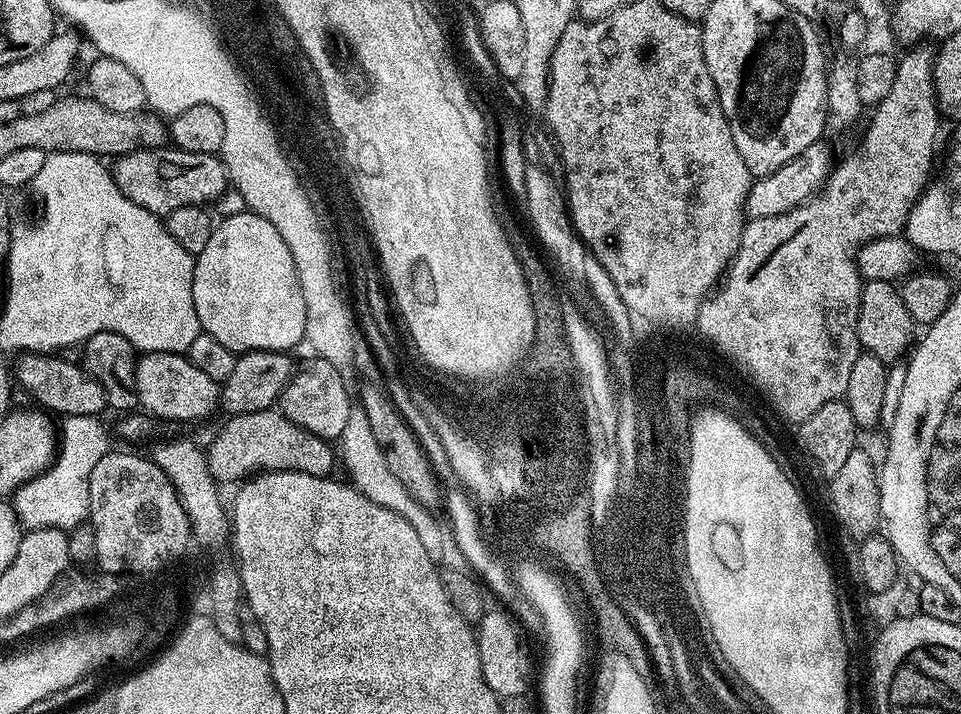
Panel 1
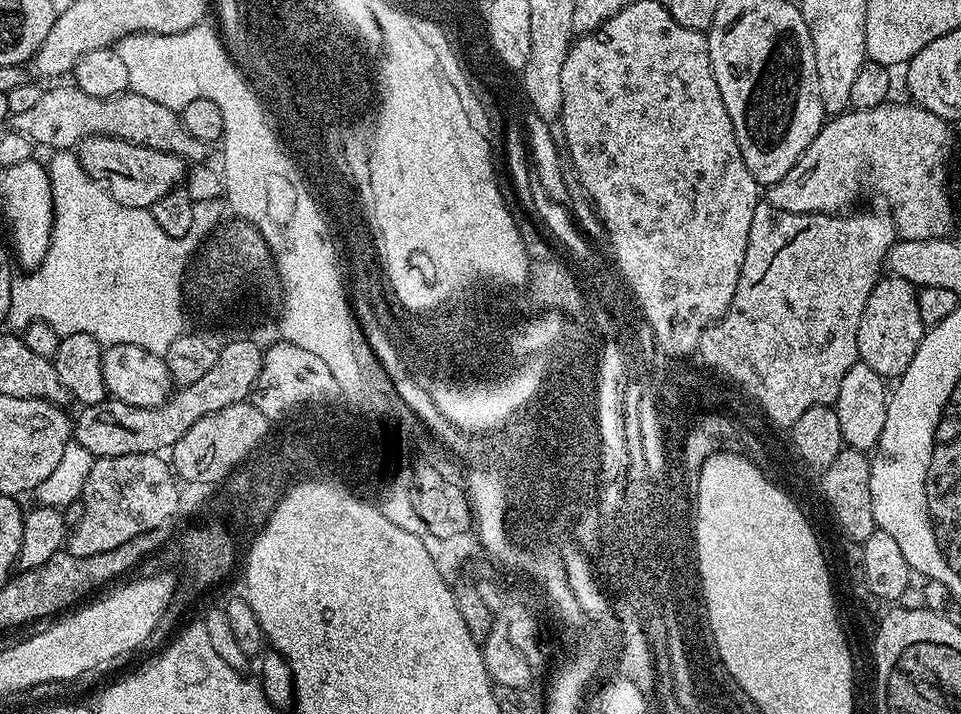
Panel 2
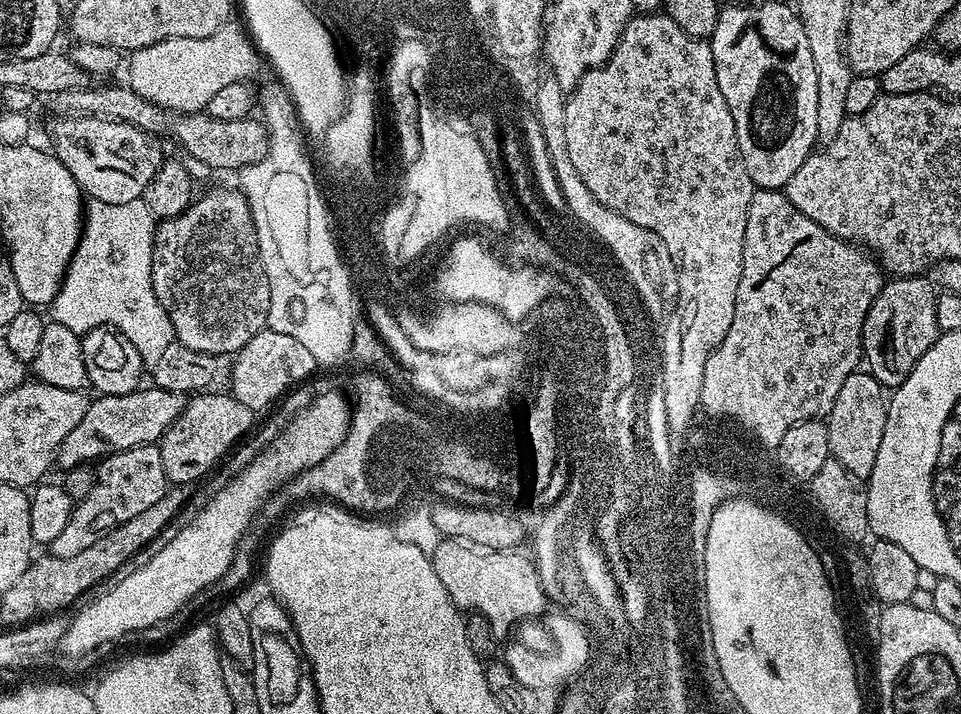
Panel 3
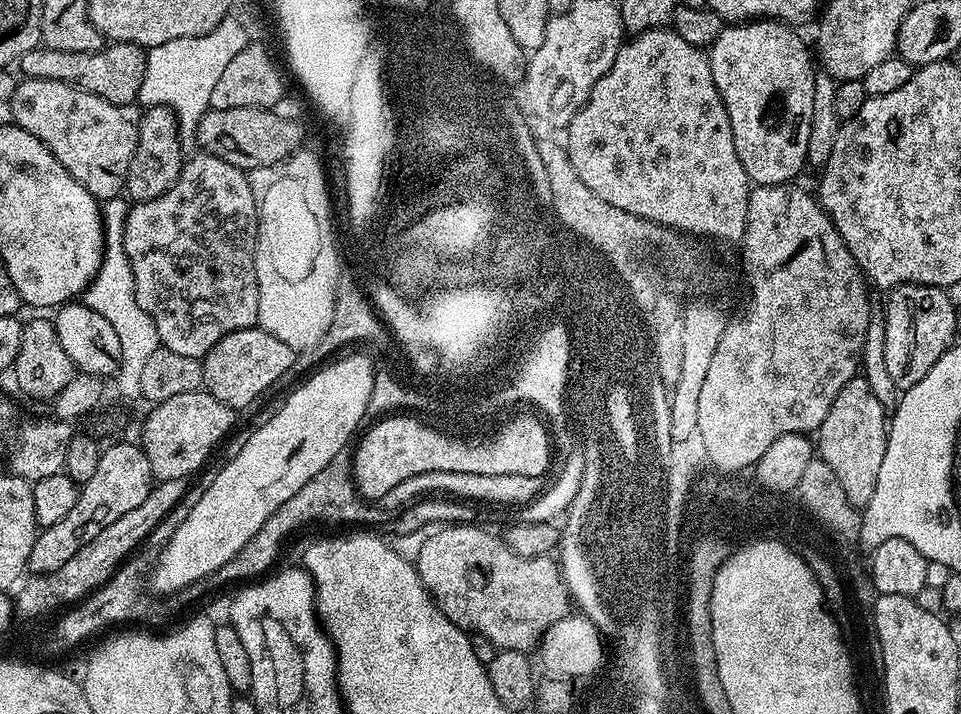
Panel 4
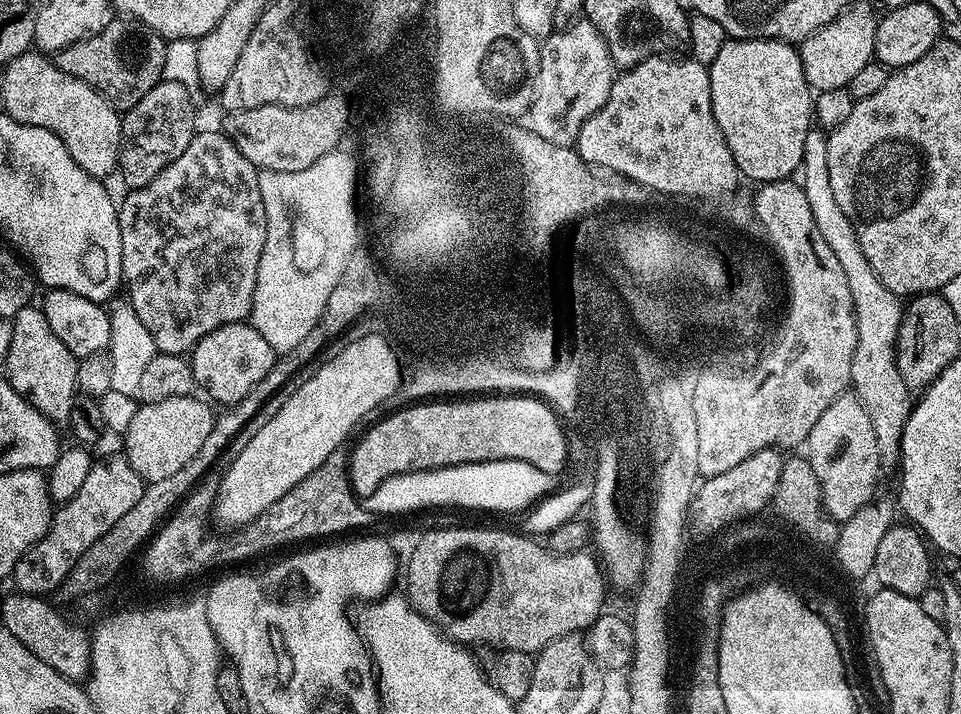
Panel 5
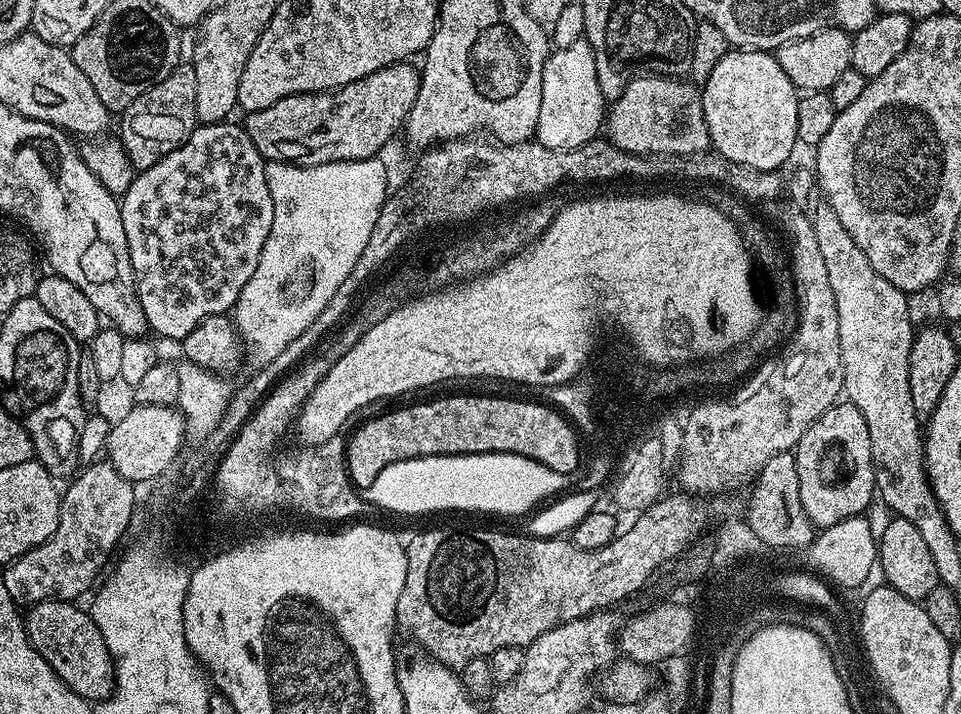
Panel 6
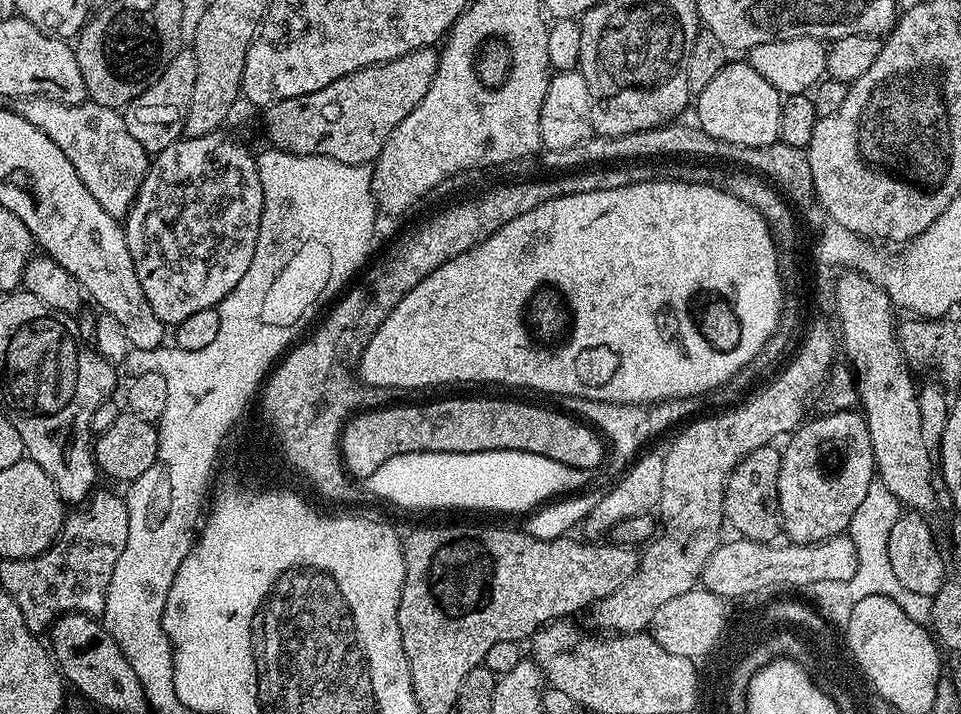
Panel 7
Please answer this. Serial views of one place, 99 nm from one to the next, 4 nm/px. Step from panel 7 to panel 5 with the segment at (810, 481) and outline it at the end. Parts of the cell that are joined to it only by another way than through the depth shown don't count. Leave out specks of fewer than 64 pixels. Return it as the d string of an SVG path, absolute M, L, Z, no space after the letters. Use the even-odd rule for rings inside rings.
M851 391L843 392L826 410L822 418L814 422L814 430L810 430L806 441L806 459L814 470L814 478L818 478L820 497L824 503L824 509L832 515L837 522L849 520L858 510L862 510L867 504L873 503L876 492L876 479L882 475L880 459L878 458L878 441L874 439L874 425L870 423L870 414L862 406L860 399Z

